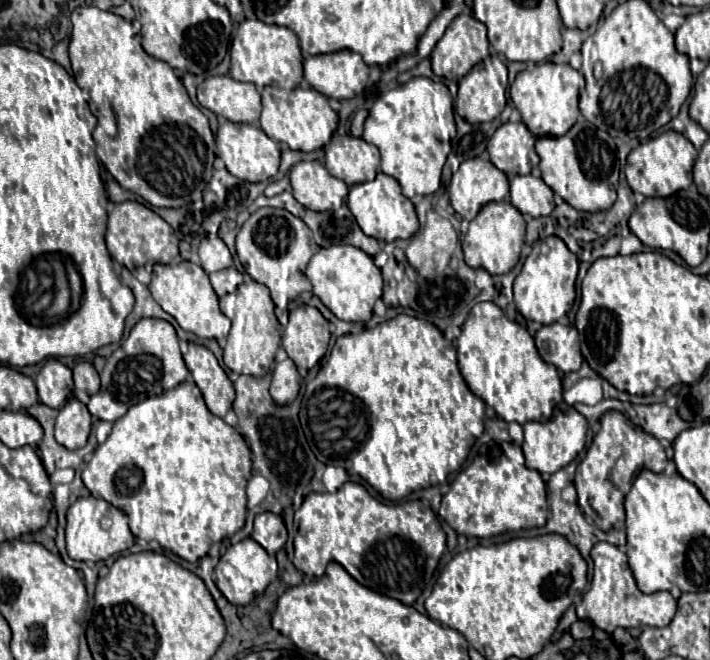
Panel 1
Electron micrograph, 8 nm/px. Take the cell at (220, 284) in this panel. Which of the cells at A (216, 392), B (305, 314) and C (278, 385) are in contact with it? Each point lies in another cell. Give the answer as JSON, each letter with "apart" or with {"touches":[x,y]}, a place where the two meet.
{"A":"apart","B":"apart","C":"apart"}

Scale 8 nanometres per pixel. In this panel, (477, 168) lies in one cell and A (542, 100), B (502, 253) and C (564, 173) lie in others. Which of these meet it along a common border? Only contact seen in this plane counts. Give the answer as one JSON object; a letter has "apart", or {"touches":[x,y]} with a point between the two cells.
{"A":"apart","B":{"touches":[484,206]},"C":"apart"}

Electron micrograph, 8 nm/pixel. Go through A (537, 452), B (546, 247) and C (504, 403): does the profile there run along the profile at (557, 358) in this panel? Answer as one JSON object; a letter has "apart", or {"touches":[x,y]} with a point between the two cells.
{"A":"apart","B":{"touches":[552,322]},"C":{"touches":[543,359]}}

